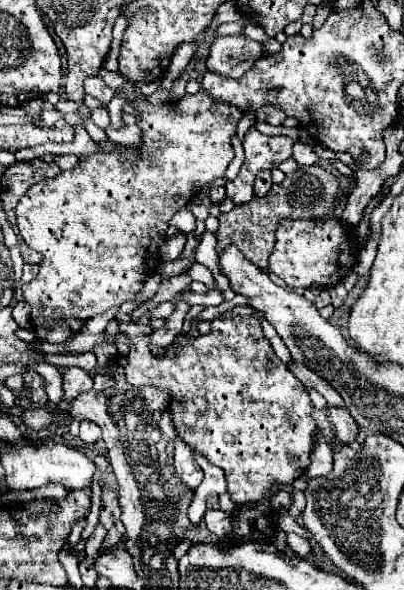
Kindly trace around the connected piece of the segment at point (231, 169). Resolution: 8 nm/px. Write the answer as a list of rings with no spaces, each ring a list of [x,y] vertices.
[[[233,137],[233,139],[231,139],[231,147],[233,147],[233,151],[235,151],[235,157],[226,170],[225,178],[227,182],[230,182],[237,177],[244,162],[244,149],[242,142],[240,142],[237,137]]]

